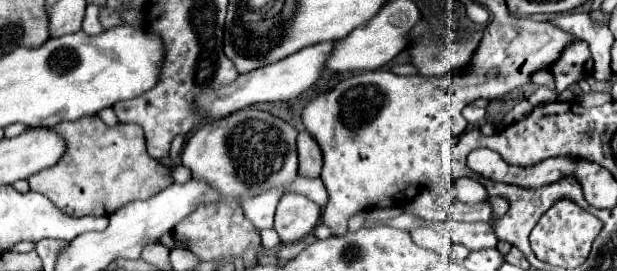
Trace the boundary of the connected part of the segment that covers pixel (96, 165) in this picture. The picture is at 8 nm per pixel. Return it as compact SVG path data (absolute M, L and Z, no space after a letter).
M94 115L78 121L62 121L52 131L66 141L66 153L56 165L34 173L28 181L32 191L46 195L70 217L110 215L118 207L136 199L148 199L170 185L170 169L146 153L140 125L118 123L116 127L106 127Z

